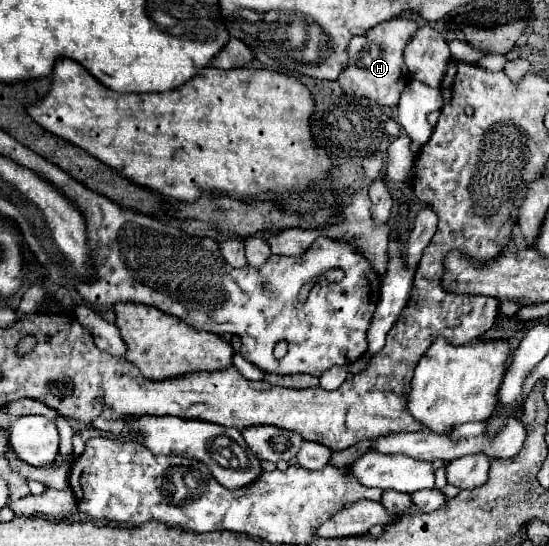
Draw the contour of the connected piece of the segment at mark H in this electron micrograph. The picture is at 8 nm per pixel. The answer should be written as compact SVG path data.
M394 18L370 28L364 36L354 36L348 44L348 66L340 72L338 84L350 96L370 98L380 106L394 106L400 100L400 92L408 84L408 68L402 60L408 38L418 30L418 24L404 18Z

